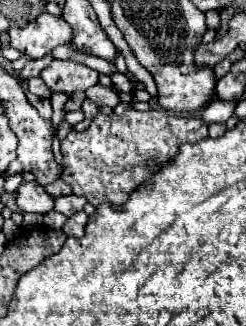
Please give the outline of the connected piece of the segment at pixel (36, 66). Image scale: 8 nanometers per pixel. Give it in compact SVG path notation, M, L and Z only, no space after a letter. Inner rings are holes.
M45 56L45 58L41 58L41 60L31 60L31 62L27 62L27 64L21 68L21 72L19 72L21 80L29 80L29 78L33 78L33 76L39 76L39 72L41 72L45 66L49 66L51 60L53 60L53 56Z

